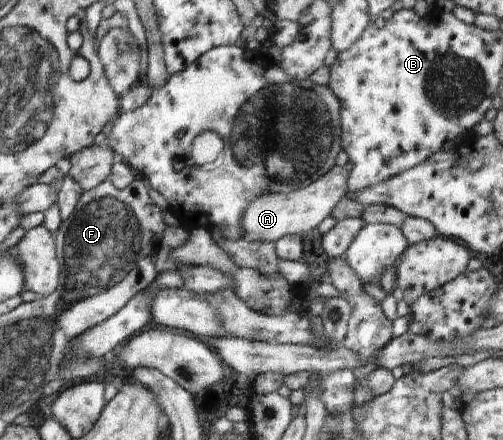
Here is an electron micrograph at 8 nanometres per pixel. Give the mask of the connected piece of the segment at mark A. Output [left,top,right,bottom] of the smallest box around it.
[242,165,349,243]

